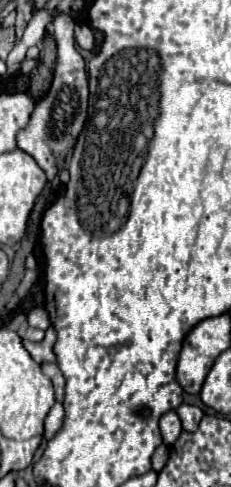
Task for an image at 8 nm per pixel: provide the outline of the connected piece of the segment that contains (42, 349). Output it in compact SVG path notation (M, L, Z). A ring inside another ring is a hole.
M52 326L46 330L46 338L42 342L30 342L30 340L22 340L24 348L28 350L28 354L38 362L56 362L56 358L52 358L52 342L56 340L56 332L52 330Z

